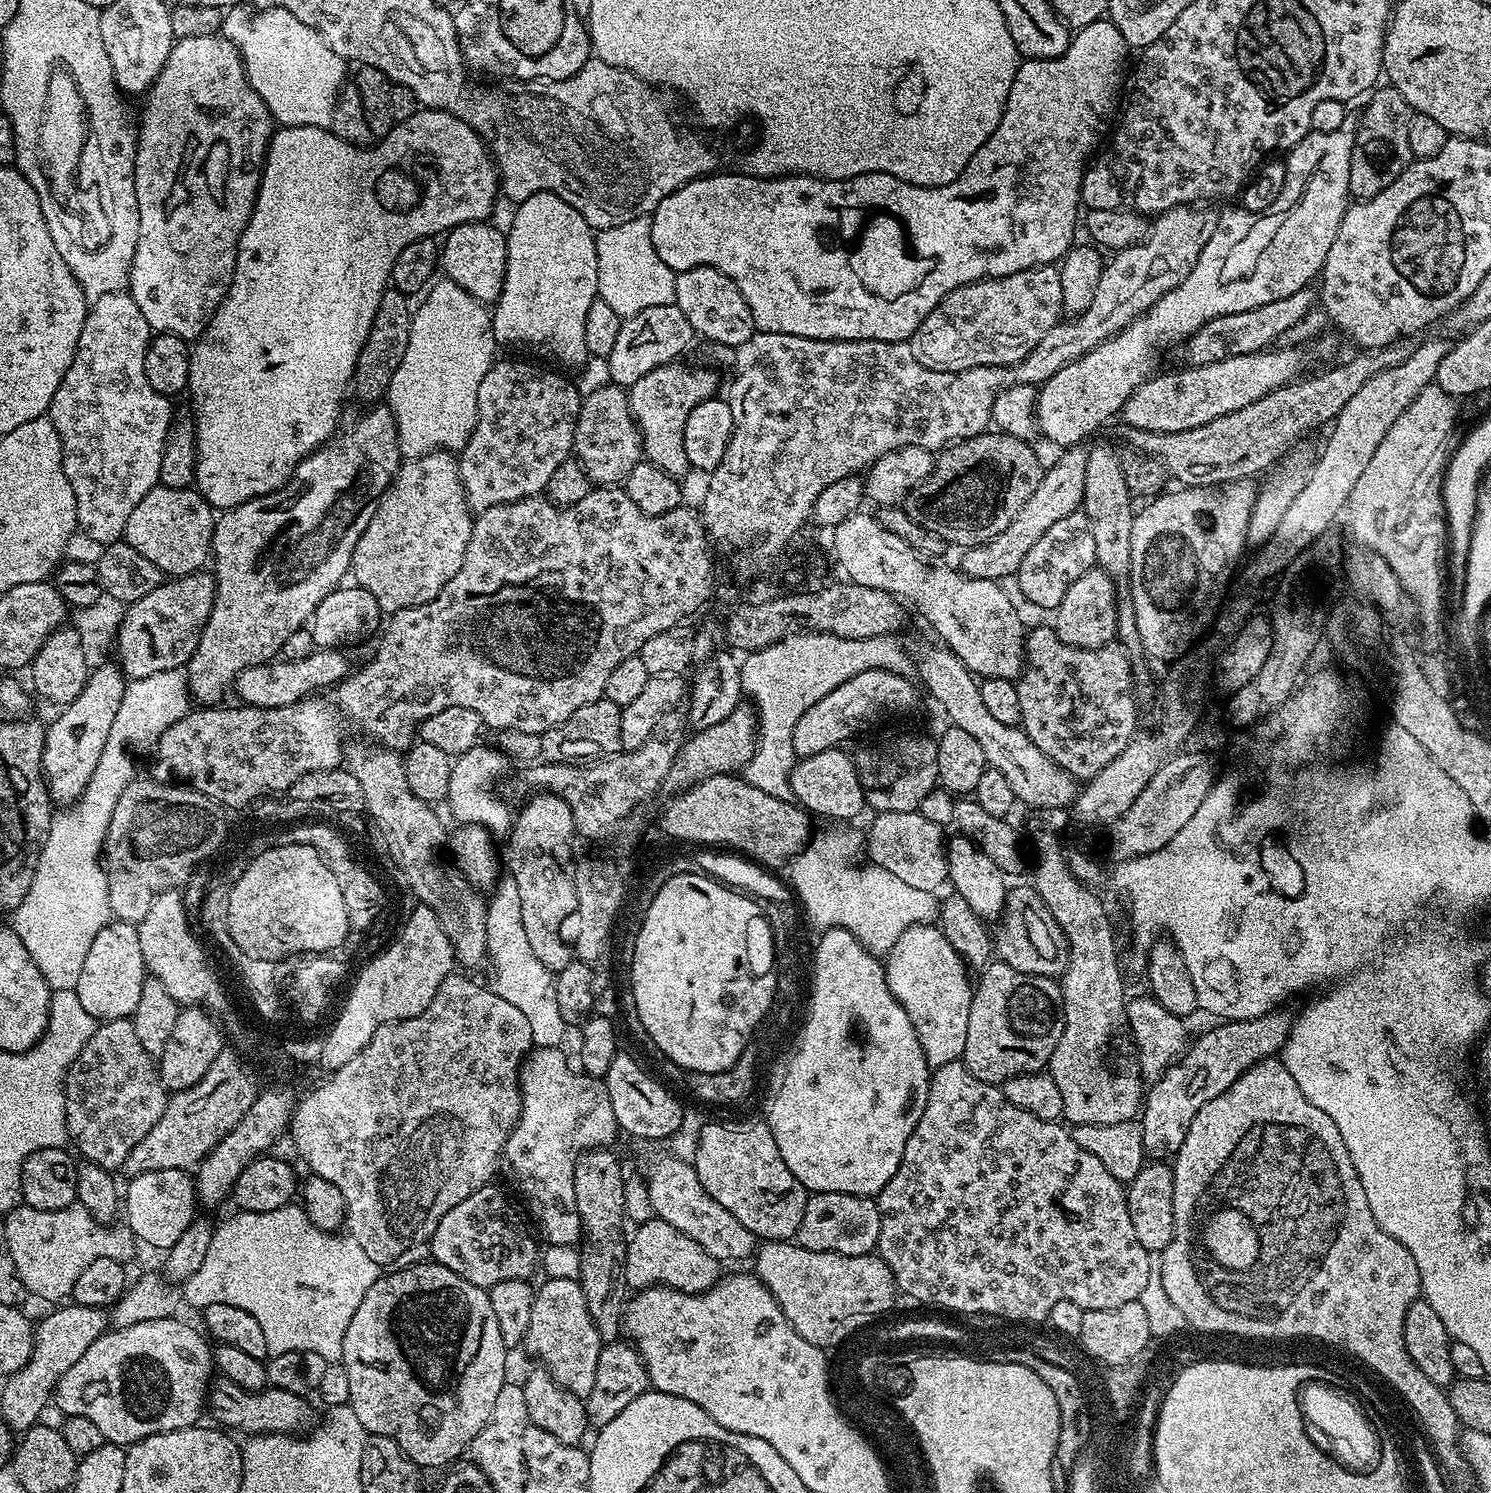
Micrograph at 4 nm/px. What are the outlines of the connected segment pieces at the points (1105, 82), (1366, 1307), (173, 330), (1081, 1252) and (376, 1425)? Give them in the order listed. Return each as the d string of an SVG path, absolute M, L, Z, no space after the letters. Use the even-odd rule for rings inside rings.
M1101 18L1079 29L1069 39L1068 49L1058 58L1024 60L1014 74L1014 86L1010 86L1010 98L1006 98L1006 106L998 122L998 130L994 130L994 134L990 134L988 141L976 151L974 158L970 158L962 174L958 174L958 178L946 186L915 188L912 184L881 172L862 174L849 180L823 180L821 176L799 174L765 178L741 174L739 171L738 173L721 171L719 174L709 174L699 176L696 180L689 180L687 184L683 184L678 190L662 198L662 202L658 202L658 206L650 213L654 250L658 258L662 258L662 262L666 262L666 266L670 266L670 270L674 273L682 273L692 267L714 267L721 274L728 275L734 285L738 286L738 290L746 300L746 305L750 306L755 327L761 332L794 334L815 340L877 340L895 344L911 341L912 335L916 333L918 326L922 326L930 310L934 310L934 306L938 306L941 298L953 292L955 288L979 280L993 280L1006 274L1018 274L1018 270L1028 270L1034 266L1056 264L1067 254L1077 239L1078 217L1082 212L1080 180L1084 176L1086 167L1084 156L1091 157L1092 148L1101 147L1113 123L1114 113L1117 111L1116 99L1120 96L1120 87L1123 84L1125 87L1126 84L1124 63L1127 62L1128 55L1130 55L1128 43L1126 38L1122 38L1118 26L1114 26L1107 18Z
M1269 1058L1259 1060L1258 1063L1250 1070L1246 1070L1232 1085L1229 1086L1222 1094L1218 1094L1218 1098L1214 1098L1210 1102L1206 1102L1202 1106L1202 1110L1198 1110L1198 1114L1194 1114L1194 1122L1190 1122L1190 1130L1186 1130L1186 1142L1182 1142L1182 1146L1176 1152L1174 1163L1171 1165L1172 1177L1174 1178L1174 1234L1172 1240L1165 1246L1164 1251L1159 1253L1158 1267L1162 1274L1162 1286L1166 1289L1166 1295L1174 1302L1178 1309L1183 1309L1188 1320L1193 1324L1200 1325L1200 1328L1208 1329L1227 1329L1228 1332L1241 1332L1251 1335L1265 1336L1281 1336L1291 1333L1312 1333L1320 1337L1328 1336L1327 1340L1344 1340L1344 1345L1348 1344L1348 1348L1358 1351L1360 1356L1364 1355L1364 1359L1376 1364L1376 1368L1380 1369L1385 1376L1388 1376L1405 1396L1407 1401L1413 1408L1413 1414L1416 1417L1419 1428L1424 1434L1425 1439L1431 1445L1432 1452L1435 1453L1439 1466L1445 1473L1464 1472L1466 1465L1464 1456L1460 1453L1460 1433L1462 1425L1459 1418L1454 1414L1454 1406L1450 1406L1448 1401L1448 1393L1439 1386L1433 1386L1421 1372L1416 1371L1408 1359L1406 1350L1406 1338L1404 1337L1404 1323L1406 1322L1406 1310L1410 1310L1410 1306L1415 1300L1421 1299L1420 1275L1418 1274L1418 1262L1414 1262L1414 1254L1410 1254L1410 1250L1406 1250L1406 1246L1402 1246L1402 1242L1398 1242L1394 1238L1390 1238L1390 1234L1386 1234L1386 1230L1382 1230L1382 1226L1378 1226L1378 1222L1374 1218L1373 1212L1370 1210L1370 1202L1366 1202L1366 1190L1362 1190L1362 1182L1358 1178L1358 1170L1354 1170L1354 1162L1350 1158L1350 1150L1346 1150L1346 1142L1342 1142L1342 1134L1338 1130L1338 1126L1334 1126L1334 1118L1330 1118L1330 1114L1326 1114L1326 1110L1318 1110L1318 1106L1314 1106L1314 1102L1310 1102L1306 1098L1306 1094L1302 1094L1302 1090L1298 1090L1298 1082L1294 1082L1294 1078L1290 1074L1290 1070L1286 1070L1284 1060L1280 1058Z
M202 34L200 37L182 37L177 39L170 50L170 58L166 58L166 66L162 66L162 70L158 74L158 78L148 89L143 97L144 109L140 112L140 132L136 136L136 157L134 158L134 190L138 198L138 246L134 250L134 262L132 269L128 275L127 291L134 298L134 302L138 302L138 310L142 310L142 318L146 318L146 322L152 327L153 333L174 334L178 338L189 342L195 341L197 336L204 333L204 325L207 324L210 317L216 313L216 308L224 300L224 296L228 293L228 288L232 285L232 276L236 273L236 255L238 254L238 242L242 238L242 230L246 230L246 222L250 218L250 214L254 210L254 202L256 195L260 189L260 174L264 166L264 157L268 155L268 141L272 139L274 131L274 121L270 113L266 110L266 102L262 102L262 98L258 98L258 94L254 94L254 90L248 85L248 80L244 76L244 63L240 60L240 51L235 48L232 43L225 40L223 35Z
M962 1062L947 1064L931 1073L922 1118L918 1118L918 1126L914 1126L906 1142L906 1150L902 1154L902 1162L894 1178L890 1178L890 1182L886 1182L886 1186L880 1191L878 1203L880 1233L876 1248L886 1266L890 1266L896 1278L897 1289L903 1295L905 1292L924 1304L945 1308L948 1312L968 1312L969 1317L989 1313L994 1304L996 1310L1002 1310L1002 1300L1008 1302L1008 1298L976 1298L976 1294L988 1292L1010 1292L1016 1294L1010 1298L1020 1298L1018 1294L1034 1296L1054 1290L1052 1298L1070 1298L1070 1302L1074 1302L1074 1306L1079 1308L1110 1310L1114 1306L1123 1306L1126 1302L1139 1300L1143 1288L1146 1287L1146 1281L1150 1279L1150 1270L1154 1267L1153 1257L1142 1246L1142 1242L1138 1242L1138 1234L1134 1234L1134 1222L1130 1222L1128 1209L1128 1193L1122 1181L1114 1178L1114 1174L1110 1174L1110 1170L1106 1170L1106 1166L1102 1166L1102 1162L1098 1162L1094 1154L1082 1150L1082 1146L1074 1142L1071 1131L1063 1123L1034 1118L1034 1114L1020 1110L1018 1106L1014 1106L1014 1102L1006 1099L997 1085L982 1082L982 1078L976 1078Z
M435 1262L381 1274L366 1290L366 1298L354 1310L346 1338L342 1338L342 1362L350 1377L348 1403L358 1414L358 1422L371 1435L393 1440L421 1470L447 1469L467 1453L472 1440L488 1424L498 1390L506 1382L508 1356L510 1350L502 1342L487 1291Z

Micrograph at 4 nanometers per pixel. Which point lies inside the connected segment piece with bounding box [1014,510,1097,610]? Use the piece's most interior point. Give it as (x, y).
(1065, 551)

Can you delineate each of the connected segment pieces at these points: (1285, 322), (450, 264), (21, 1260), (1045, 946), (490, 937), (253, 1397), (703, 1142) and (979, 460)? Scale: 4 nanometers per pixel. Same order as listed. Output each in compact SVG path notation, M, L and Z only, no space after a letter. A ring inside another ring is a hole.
M1306 287L1290 294L1290 298L1278 298L1278 302L1266 302L1266 306L1254 306L1254 310L1242 310L1242 314L1222 314L1206 322L1194 335L1183 341L1183 363L1188 366L1206 366L1210 362L1222 362L1222 358L1271 349L1279 341L1276 339L1287 332L1289 335L1290 330L1295 329L1313 307L1312 291L1311 287Z
M492 222L460 224L457 228L449 228L443 237L439 267L447 279L488 306L499 298L504 285L507 249L507 235L501 229L499 232Z
M78 1202L58 1211L34 1210L20 1204L6 1215L2 1226L6 1230L7 1248L14 1258L25 1291L49 1304L67 1299L78 1275L95 1259L113 1258L126 1264L138 1249L138 1241L126 1222L100 1224Z
M1009 887L1004 910L1000 913L996 926L994 952L1003 963L1014 966L1014 970L1022 974L1063 977L1068 965L1068 943L1058 922L1054 922L1054 914L1050 914L1046 902L1042 902L1035 887Z
M512 875L499 879L487 901L486 936L488 964L492 966L492 992L511 1002L529 1020L532 1041L537 1047L561 1047L568 1028L559 1009L555 975L539 961L527 939L522 921L522 901Z
M223 1378L217 1379L206 1393L207 1411L212 1411L213 1418L217 1420L213 1421L221 1429L231 1430L233 1433L244 1432L248 1436L291 1436L307 1433L314 1424L312 1408L308 1403L305 1397L290 1394L290 1390L278 1390L269 1386L261 1392L247 1392Z
M767 1123L760 1124L708 1124L700 1132L696 1140L696 1160L694 1167L698 1174L698 1182L746 1230L750 1230L761 1241L786 1240L791 1241L795 1237L798 1226L802 1226L802 1214L806 1214L806 1202L809 1198L809 1191L782 1162L782 1150L778 1150L778 1142L774 1142L774 1134L768 1129Z
M985 430L969 440L949 444L936 456L932 473L914 490L910 490L902 501L906 514L934 534L941 536L945 545L957 544L960 550L986 544L988 540L1002 534L1002 530L1014 521L1025 502L1034 494L1038 482L1043 478L1045 465L1040 465L1033 445L999 430Z

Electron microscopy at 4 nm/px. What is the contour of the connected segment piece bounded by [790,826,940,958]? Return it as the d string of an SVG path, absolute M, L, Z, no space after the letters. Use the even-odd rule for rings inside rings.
M828 826L825 832L820 832L811 837L807 847L799 852L790 862L792 868L791 887L794 896L800 899L804 912L812 924L817 924L820 930L829 928L844 928L850 934L854 934L860 945L871 952L873 956L880 958L887 954L898 942L898 938L910 926L915 924L930 924L939 917L940 905L937 897L926 890L918 890L909 883L902 882L897 875L882 866L876 865L862 851L866 840L852 829L852 826Z

